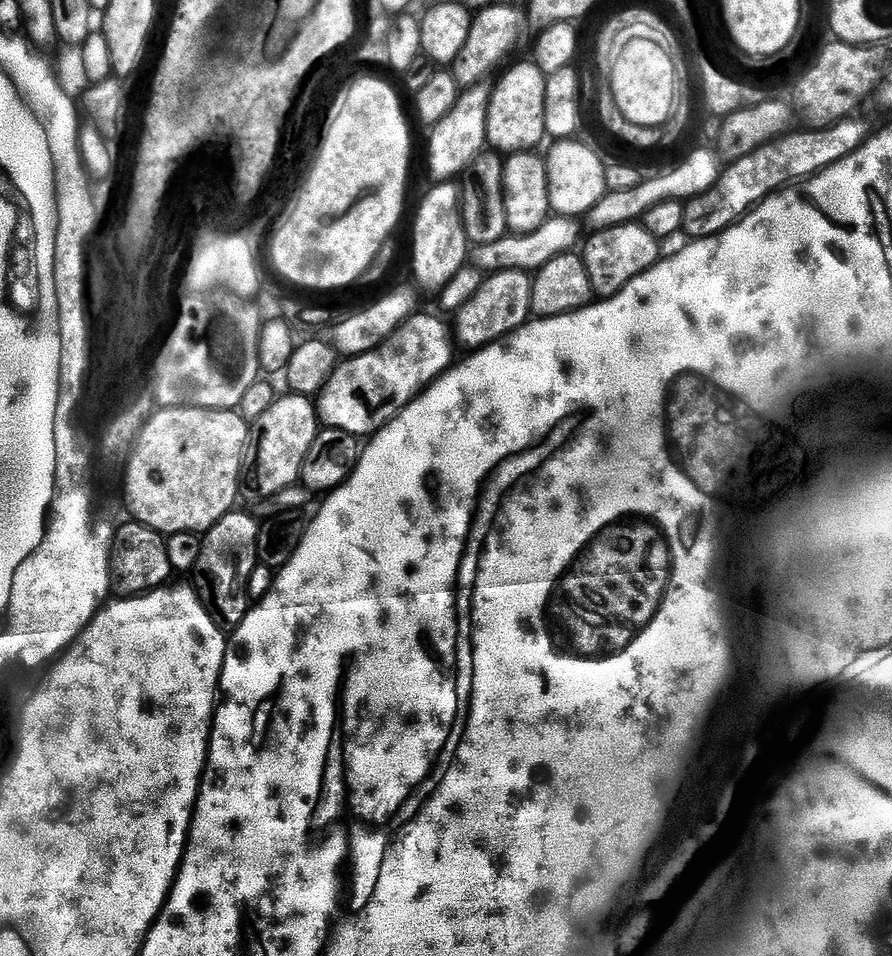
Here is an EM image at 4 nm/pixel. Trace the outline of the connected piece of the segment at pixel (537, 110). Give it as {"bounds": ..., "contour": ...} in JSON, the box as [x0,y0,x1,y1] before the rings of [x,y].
{"bounds":[483,62,546,154],"contour":[[[534,62],[516,64],[496,84],[496,89],[486,100],[483,115],[483,135],[490,149],[497,148],[503,154],[526,152],[535,149],[540,138],[545,137],[544,95],[546,75]]]}

